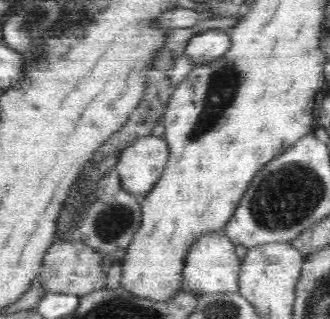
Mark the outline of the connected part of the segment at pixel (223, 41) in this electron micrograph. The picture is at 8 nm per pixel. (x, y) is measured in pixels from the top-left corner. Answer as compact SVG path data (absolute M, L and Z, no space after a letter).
M208 29L192 37L186 45L185 54L195 65L208 64L223 56L230 45L229 33L222 29Z

